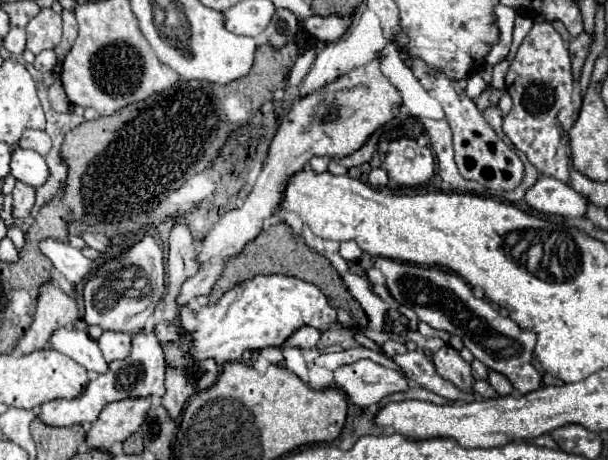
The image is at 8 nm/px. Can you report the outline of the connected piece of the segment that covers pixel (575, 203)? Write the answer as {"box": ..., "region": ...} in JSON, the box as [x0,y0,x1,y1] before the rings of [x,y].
{"box":[525,176,589,218],"region":[[[541,176],[539,182],[527,190],[525,200],[539,212],[565,218],[583,218],[589,206],[589,200],[583,194],[575,192],[567,182],[551,176]]]}

